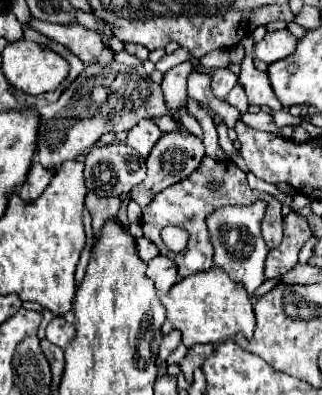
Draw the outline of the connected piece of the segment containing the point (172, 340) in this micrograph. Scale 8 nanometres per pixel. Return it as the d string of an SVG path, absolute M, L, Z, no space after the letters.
M171 331L169 335L165 335L163 337L163 341L161 341L161 349L159 349L159 359L161 361L165 361L167 357L169 357L169 353L171 351L175 351L175 347L181 343L181 335L179 335L179 331Z

